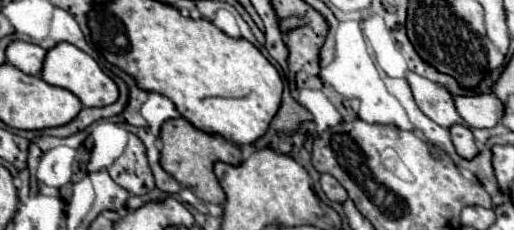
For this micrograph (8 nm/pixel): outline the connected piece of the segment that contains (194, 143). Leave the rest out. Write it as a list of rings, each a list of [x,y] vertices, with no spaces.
[[[174,118],[174,120],[166,120],[160,128],[160,142],[162,142],[162,150],[160,150],[160,166],[172,176],[176,178],[182,186],[188,186],[200,200],[204,202],[214,202],[214,204],[224,204],[226,202],[226,194],[218,182],[218,178],[214,176],[214,162],[222,160],[228,164],[240,164],[240,148],[226,140],[220,134],[208,134],[198,130],[196,126],[192,126],[186,118]]]

